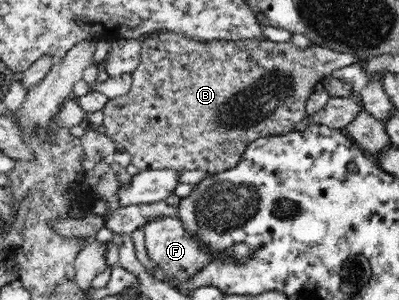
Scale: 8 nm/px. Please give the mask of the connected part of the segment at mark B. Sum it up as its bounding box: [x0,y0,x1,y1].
[103,31,359,174]

